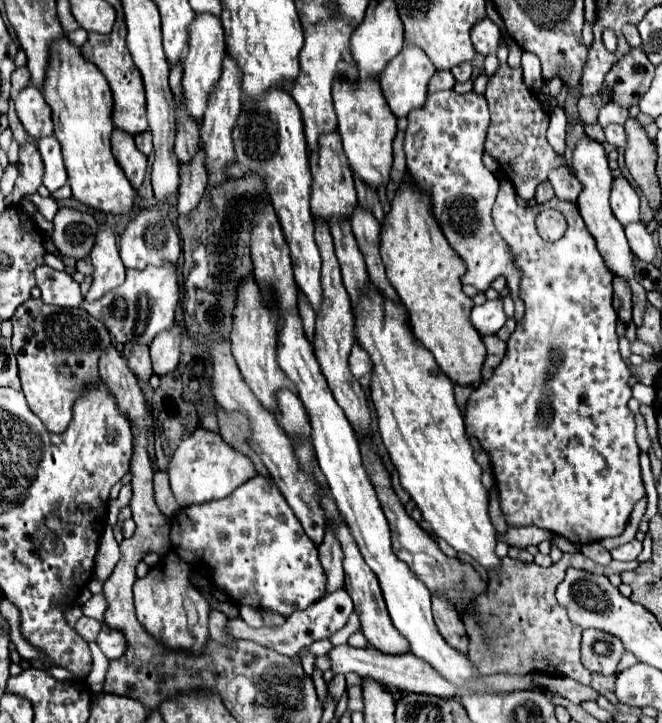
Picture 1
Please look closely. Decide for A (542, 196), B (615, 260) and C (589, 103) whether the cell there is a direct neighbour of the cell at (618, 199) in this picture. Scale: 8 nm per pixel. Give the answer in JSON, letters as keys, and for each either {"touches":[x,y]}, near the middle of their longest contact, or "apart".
{"A":"apart","B":{"touches":[610,206]},"C":"apart"}

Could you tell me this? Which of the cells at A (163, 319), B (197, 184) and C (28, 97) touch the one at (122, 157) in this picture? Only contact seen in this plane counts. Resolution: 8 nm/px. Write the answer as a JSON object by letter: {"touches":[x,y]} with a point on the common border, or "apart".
{"A":"apart","B":"apart","C":"apart"}

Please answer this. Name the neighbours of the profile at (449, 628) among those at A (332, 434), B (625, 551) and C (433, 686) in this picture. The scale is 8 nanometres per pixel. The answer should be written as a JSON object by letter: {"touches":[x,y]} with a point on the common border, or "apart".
{"A":{"touches":[440,632]},"B":"apart","C":"apart"}

